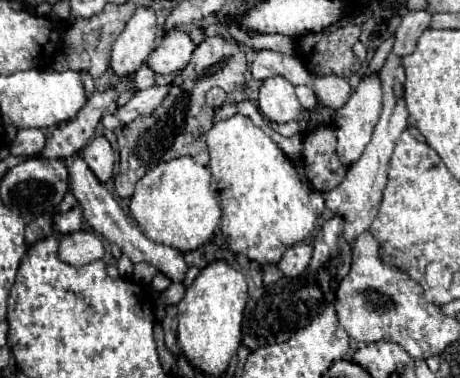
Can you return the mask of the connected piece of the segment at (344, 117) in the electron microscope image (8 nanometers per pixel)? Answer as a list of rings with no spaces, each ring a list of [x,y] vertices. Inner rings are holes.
[[[376,75],[364,77],[360,81],[360,85],[356,87],[356,91],[352,93],[352,97],[348,99],[348,103],[336,111],[336,121],[334,121],[334,129],[336,129],[336,137],[338,137],[336,151],[338,151],[340,161],[346,167],[352,167],[364,153],[364,149],[374,133],[380,111],[382,111],[382,89],[380,89],[380,79]]]

